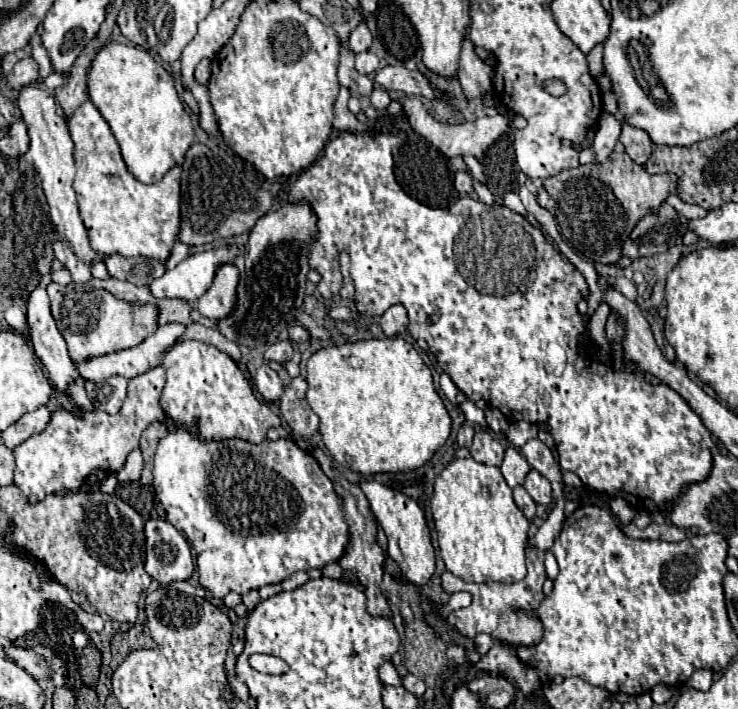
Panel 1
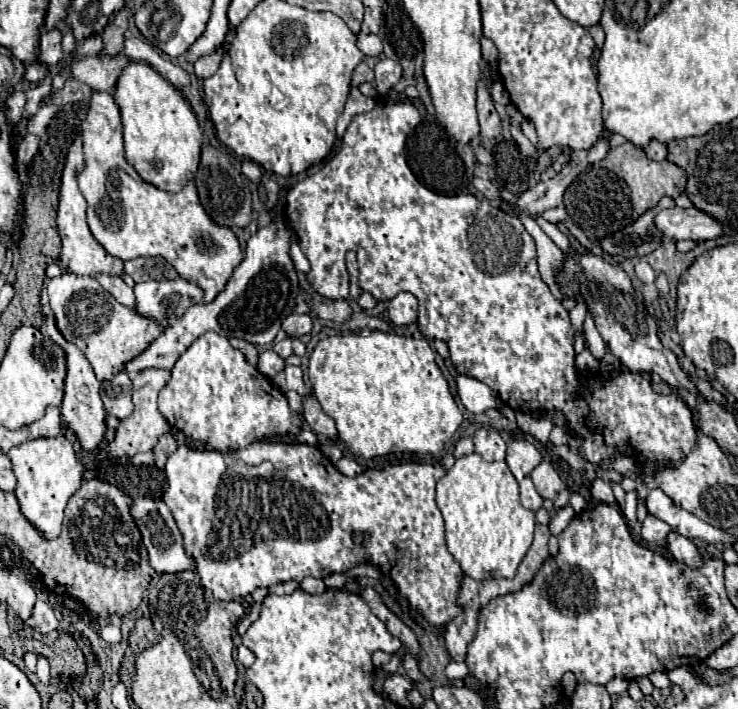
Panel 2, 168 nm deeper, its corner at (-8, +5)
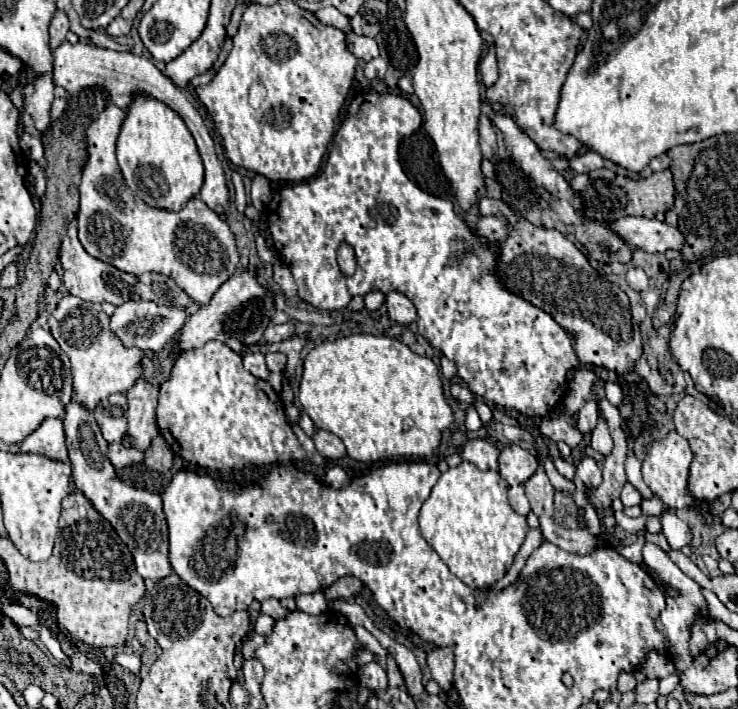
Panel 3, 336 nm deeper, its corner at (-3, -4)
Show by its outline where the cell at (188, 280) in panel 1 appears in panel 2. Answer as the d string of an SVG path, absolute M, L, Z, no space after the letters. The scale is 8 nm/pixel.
M183 278L135 284L135 312L159 324L163 330L181 318L193 304L203 302L203 292Z

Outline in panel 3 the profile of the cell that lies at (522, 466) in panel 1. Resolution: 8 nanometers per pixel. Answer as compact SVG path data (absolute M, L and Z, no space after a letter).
M506 445L500 453L500 475L508 485L526 483L538 469L536 457L520 445Z

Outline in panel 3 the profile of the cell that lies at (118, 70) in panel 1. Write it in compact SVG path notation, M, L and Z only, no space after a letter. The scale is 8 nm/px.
M144 93L132 97L132 105L128 105L120 129L116 157L126 185L152 207L180 211L188 199L200 193L204 167L196 143L192 141L192 133L188 133L188 127L180 121L176 111L154 97L144 97Z

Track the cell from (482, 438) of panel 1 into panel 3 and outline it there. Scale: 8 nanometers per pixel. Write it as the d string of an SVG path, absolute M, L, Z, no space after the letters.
M468 439L462 445L462 457L482 471L498 469L498 455L500 451L484 439Z

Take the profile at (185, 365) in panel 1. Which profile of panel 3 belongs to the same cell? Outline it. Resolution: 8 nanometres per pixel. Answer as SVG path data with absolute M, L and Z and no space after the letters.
M208 341L202 349L184 351L168 381L160 385L156 421L160 435L168 445L188 463L200 465L210 471L242 469L244 465L272 465L304 459L304 447L292 433L292 427L284 413L284 403L268 381L256 379L242 367L242 357L228 349L222 341Z

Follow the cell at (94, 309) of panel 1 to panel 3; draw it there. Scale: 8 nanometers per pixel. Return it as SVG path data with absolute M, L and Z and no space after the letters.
M64 295L56 309L48 317L48 329L56 337L58 345L70 357L76 399L94 409L98 401L112 393L124 393L142 375L144 353L136 347L126 347L112 329L108 329L110 317L102 311L100 303L88 303L74 295Z

